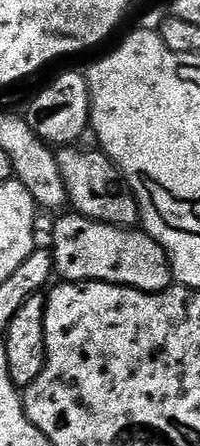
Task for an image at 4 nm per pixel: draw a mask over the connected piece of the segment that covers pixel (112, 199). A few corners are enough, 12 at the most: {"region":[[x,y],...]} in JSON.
{"region":[[101,150],[55,152],[70,207],[133,228],[139,204]]}

